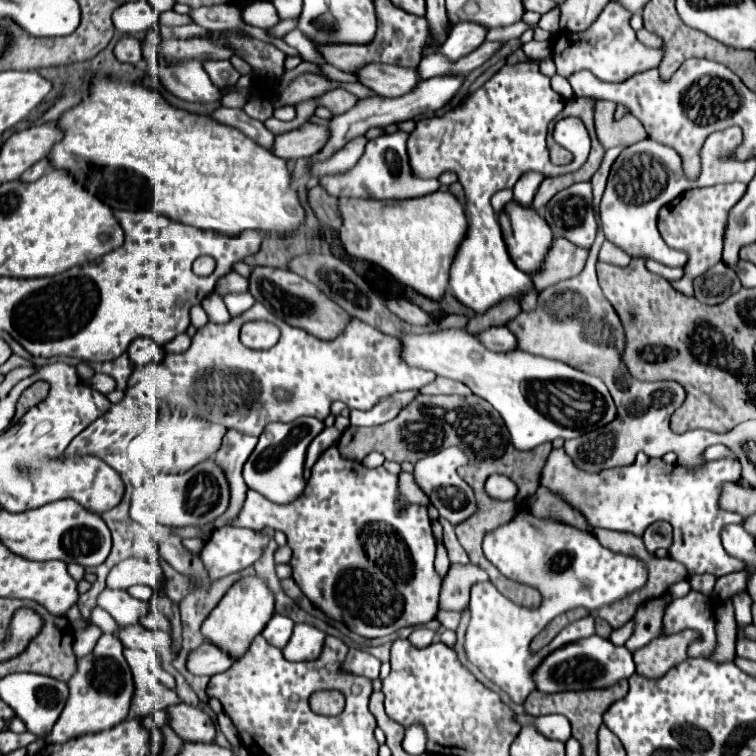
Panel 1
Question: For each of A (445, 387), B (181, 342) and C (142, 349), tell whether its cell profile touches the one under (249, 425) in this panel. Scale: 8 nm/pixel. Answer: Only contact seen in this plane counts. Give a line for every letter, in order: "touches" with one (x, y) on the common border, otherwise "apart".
A: touches (428, 383)
B: touches (188, 347)
C: touches (156, 361)

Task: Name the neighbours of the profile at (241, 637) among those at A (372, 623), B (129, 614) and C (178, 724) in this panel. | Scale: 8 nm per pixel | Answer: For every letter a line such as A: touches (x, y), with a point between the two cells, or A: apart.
A: apart
B: apart
C: apart

